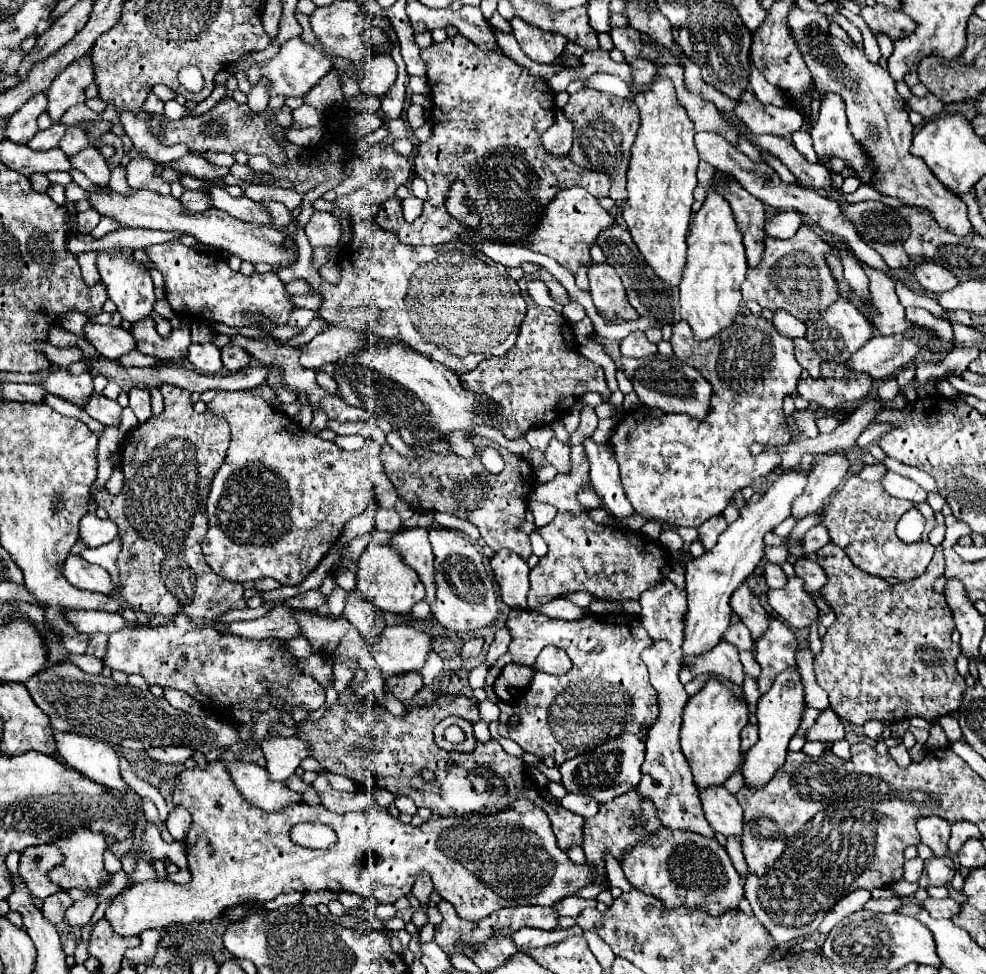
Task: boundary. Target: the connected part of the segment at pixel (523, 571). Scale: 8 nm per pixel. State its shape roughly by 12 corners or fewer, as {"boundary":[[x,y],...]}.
{"boundary":[[497,551],[491,569],[509,607],[527,607],[529,565]]}

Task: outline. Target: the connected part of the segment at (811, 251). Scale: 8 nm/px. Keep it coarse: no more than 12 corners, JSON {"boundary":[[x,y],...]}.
{"boundary":[[807,225],[767,237],[743,301],[807,325],[839,299]]}

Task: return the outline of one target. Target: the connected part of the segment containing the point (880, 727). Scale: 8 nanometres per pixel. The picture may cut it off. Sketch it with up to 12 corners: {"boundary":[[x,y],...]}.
{"boundary":[[870,720],[863,725],[864,733],[877,739],[891,725],[888,721]]}

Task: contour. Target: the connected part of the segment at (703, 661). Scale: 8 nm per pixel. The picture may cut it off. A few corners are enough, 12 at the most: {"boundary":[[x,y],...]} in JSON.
{"boundary":[[727,641],[685,659],[693,675],[715,673],[743,683],[739,653]]}

